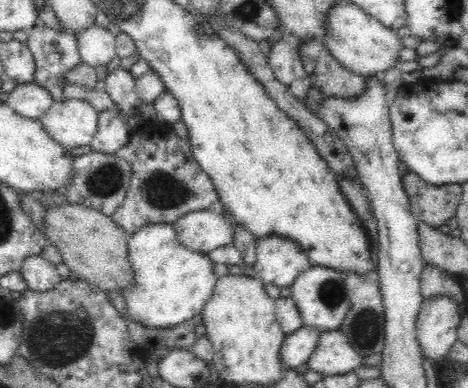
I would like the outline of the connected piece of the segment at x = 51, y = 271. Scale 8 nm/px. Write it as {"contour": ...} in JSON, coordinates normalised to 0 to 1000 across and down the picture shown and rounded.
{"contour":[[[90,655],[58,662],[47,675],[43,701],[66,747],[109,747],[132,724],[120,683],[109,680]]]}

